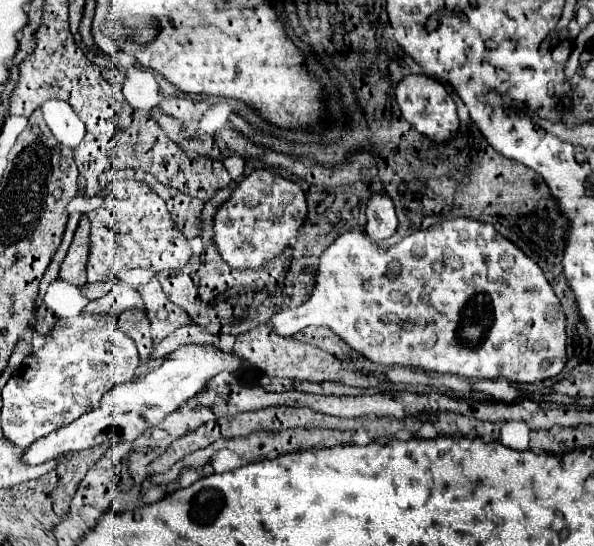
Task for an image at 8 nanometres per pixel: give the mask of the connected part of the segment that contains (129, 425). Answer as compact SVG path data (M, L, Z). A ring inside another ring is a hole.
M186 344L174 350L172 354L164 358L154 358L150 362L140 364L136 368L136 374L132 380L110 388L100 408L90 410L88 414L80 416L68 426L62 426L60 430L36 440L28 450L24 452L24 460L28 464L40 464L46 460L52 460L60 454L68 454L74 450L92 448L96 444L108 442L110 436L116 432L118 442L134 440L150 426L162 422L170 412L178 410L186 400L196 396L206 388L206 384L220 372L236 372L244 364L244 358L238 354L226 352L222 348L216 348L212 344Z

